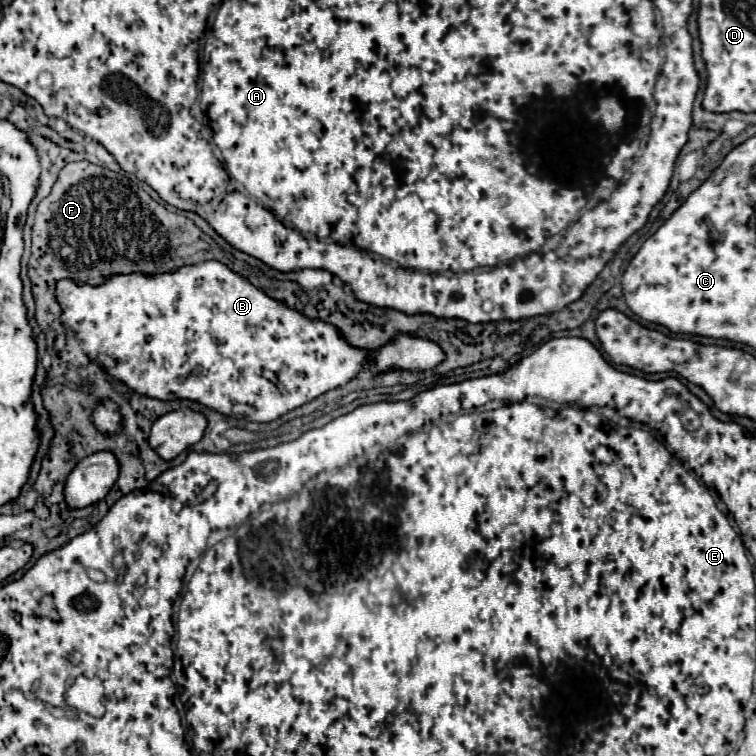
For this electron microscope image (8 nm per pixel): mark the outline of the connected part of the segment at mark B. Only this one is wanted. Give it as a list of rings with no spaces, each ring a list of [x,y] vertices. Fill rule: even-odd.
[[[214,260],[184,266],[172,274],[112,276],[98,288],[78,288],[70,280],[60,280],[56,286],[56,298],[62,306],[62,322],[76,332],[88,356],[92,360],[100,354],[114,356],[116,366],[110,374],[134,392],[160,400],[188,398],[222,414],[230,414],[234,404],[248,404],[256,410],[256,422],[272,422],[316,396],[346,384],[362,368],[364,358],[372,358],[374,372],[386,372],[392,368],[424,372],[444,360],[444,352],[436,342],[408,334],[400,334],[374,354],[352,348],[344,338],[340,338],[332,324],[310,320],[300,312],[290,310],[282,302],[268,298],[246,278]],[[264,370],[276,374],[276,384],[264,378]]]

